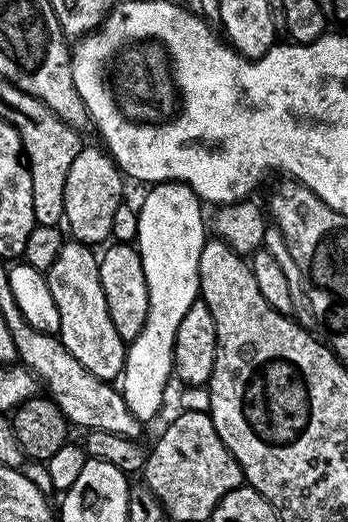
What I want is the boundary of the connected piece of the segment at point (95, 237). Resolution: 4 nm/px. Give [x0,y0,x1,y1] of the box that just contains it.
[64,144,124,247]

